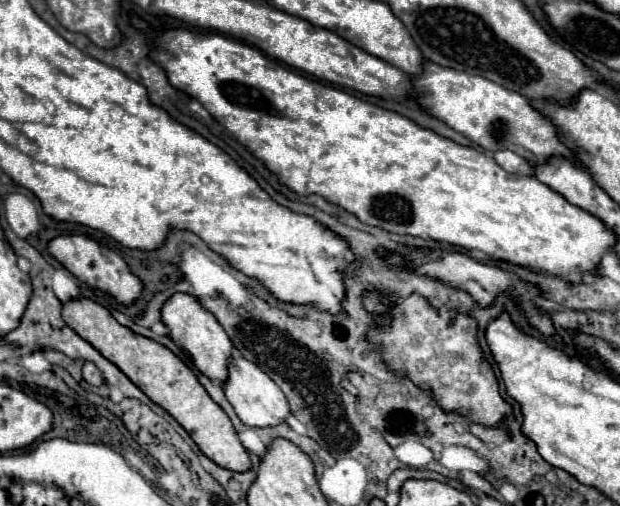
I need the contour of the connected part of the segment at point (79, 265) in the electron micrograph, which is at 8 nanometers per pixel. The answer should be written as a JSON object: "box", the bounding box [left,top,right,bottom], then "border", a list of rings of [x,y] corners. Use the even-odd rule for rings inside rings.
{"box":[47,235,141,303],"border":[[[59,235],[55,239],[49,241],[47,245],[47,251],[65,267],[69,269],[79,281],[91,285],[91,287],[97,287],[101,291],[107,291],[111,293],[119,303],[133,303],[139,295],[141,295],[141,281],[129,271],[127,263],[113,251],[109,249],[107,245],[101,245],[85,235]]]}

